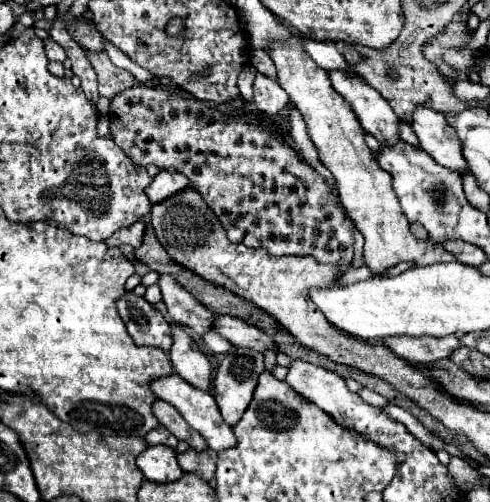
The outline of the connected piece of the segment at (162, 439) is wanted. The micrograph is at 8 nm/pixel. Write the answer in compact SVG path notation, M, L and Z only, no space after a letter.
M163 427L149 431L143 439L145 439L147 445L167 445L167 447L173 447L173 449L177 447L177 439L169 431L165 431Z

